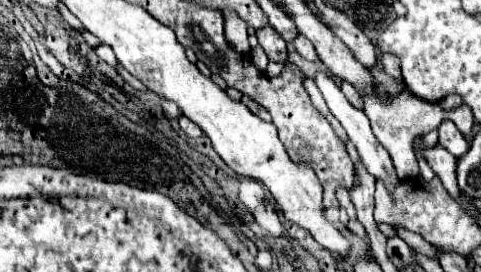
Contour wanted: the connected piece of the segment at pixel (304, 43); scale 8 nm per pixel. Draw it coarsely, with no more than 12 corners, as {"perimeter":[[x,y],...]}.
{"perimeter":[[297,36],[297,52],[310,62],[320,61],[313,45],[304,36]]}

